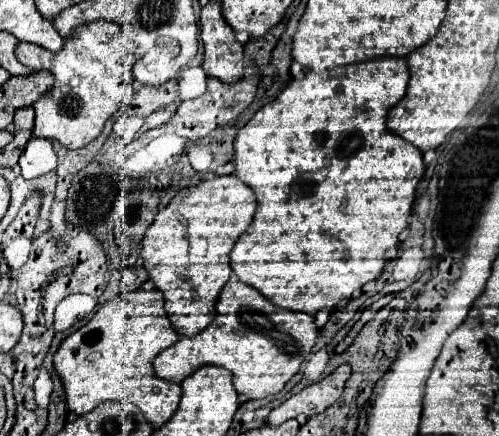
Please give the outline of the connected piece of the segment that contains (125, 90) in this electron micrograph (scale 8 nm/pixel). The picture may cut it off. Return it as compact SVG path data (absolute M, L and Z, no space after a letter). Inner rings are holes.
M90 22L78 26L72 36L64 40L60 52L44 50L36 44L18 44L16 58L32 70L48 70L54 76L54 86L34 102L36 124L34 136L58 140L70 150L84 148L94 142L106 120L134 100L132 66L138 60L142 26L118 26L114 22Z

